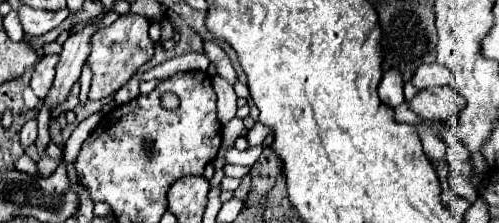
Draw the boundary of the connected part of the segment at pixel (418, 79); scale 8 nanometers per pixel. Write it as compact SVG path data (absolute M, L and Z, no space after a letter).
M423 64L417 68L413 76L413 86L417 90L431 88L431 86L451 86L451 84L453 84L451 72L441 64Z

